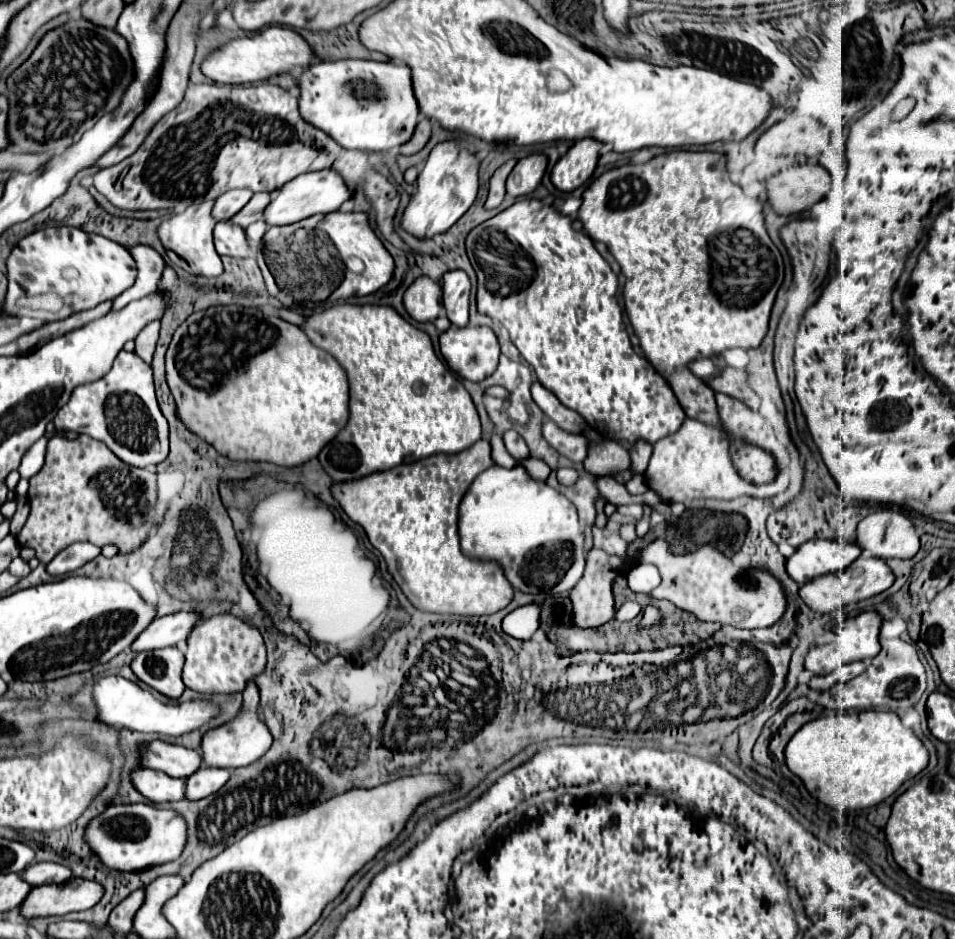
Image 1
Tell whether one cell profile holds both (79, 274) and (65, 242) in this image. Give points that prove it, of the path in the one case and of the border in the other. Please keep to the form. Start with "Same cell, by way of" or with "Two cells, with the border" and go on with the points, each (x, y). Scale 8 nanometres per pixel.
Same cell, by way of (83, 273)

